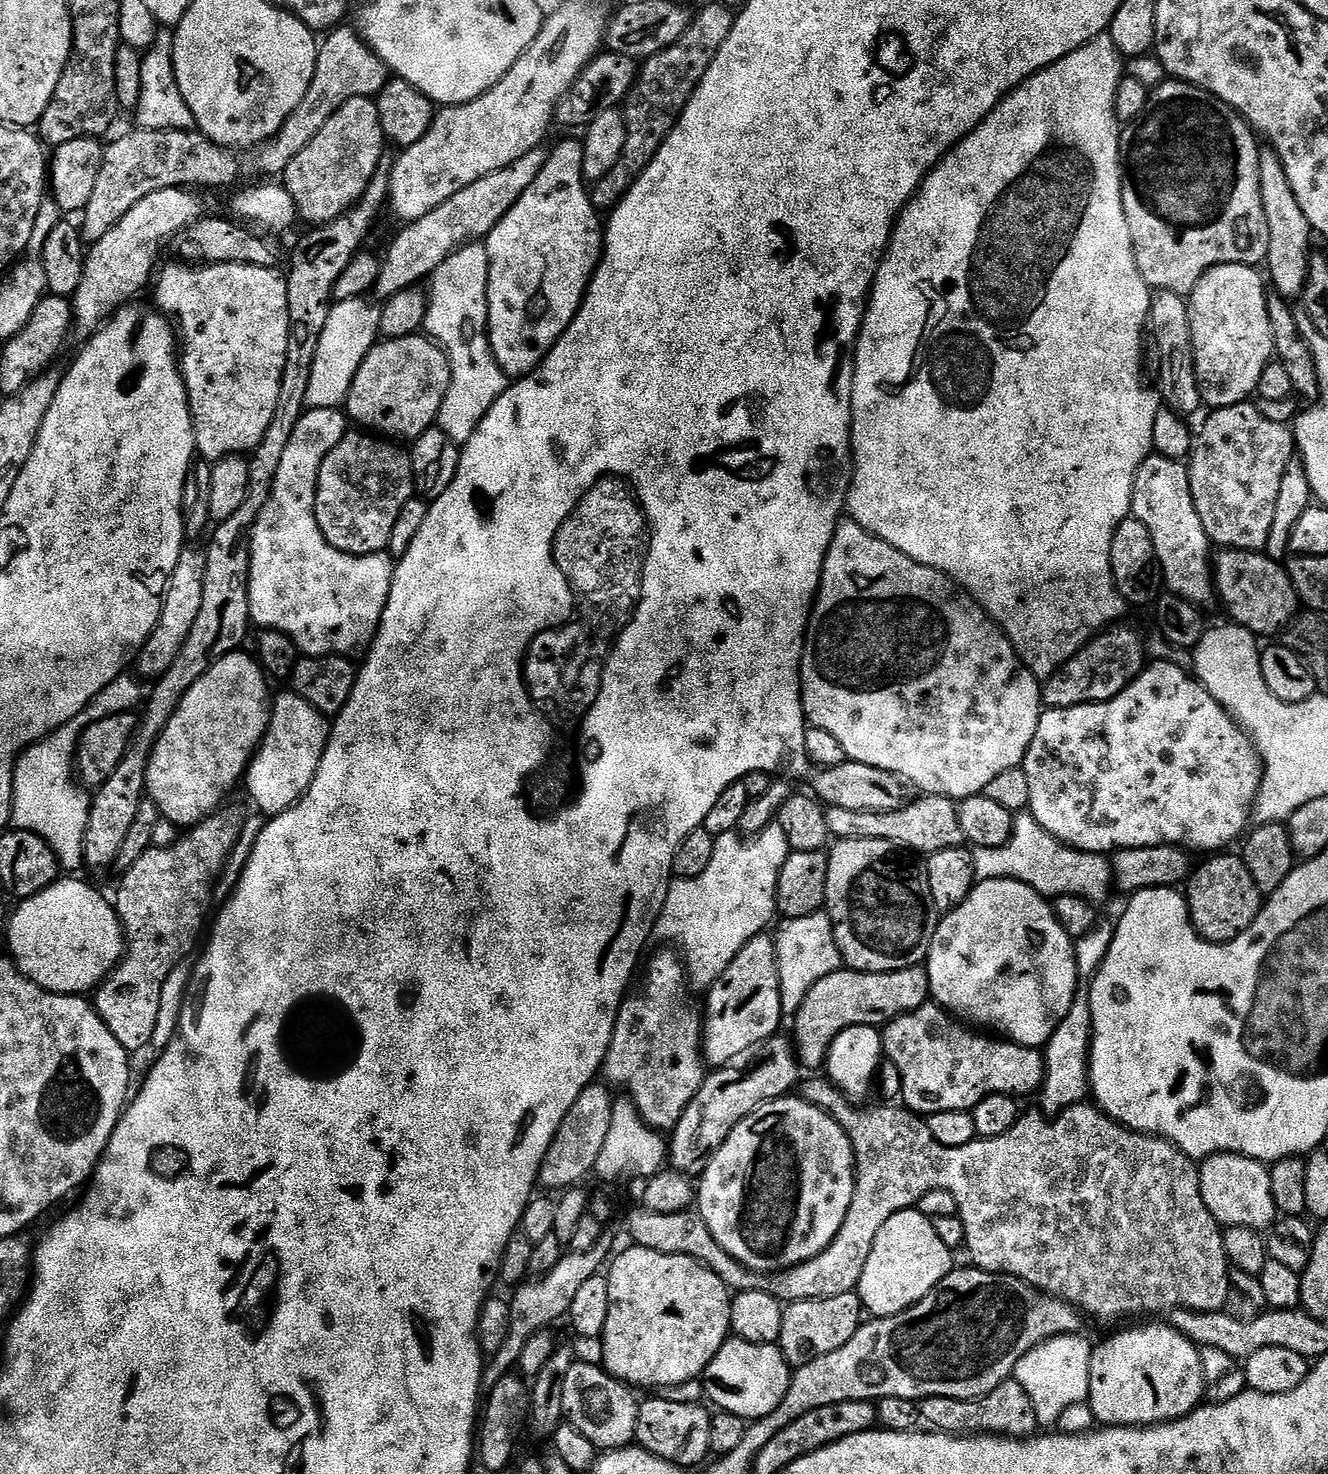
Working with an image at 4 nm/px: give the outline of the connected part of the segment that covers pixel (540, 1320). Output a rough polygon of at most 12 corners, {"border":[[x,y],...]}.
{"border":[[607,1239],[568,1250],[510,1296],[506,1342],[484,1365],[490,1389],[519,1365],[532,1336],[565,1319],[605,1267]]}

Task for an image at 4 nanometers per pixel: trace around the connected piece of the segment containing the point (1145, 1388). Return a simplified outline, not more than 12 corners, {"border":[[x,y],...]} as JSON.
{"border":[[1171,1323],[1097,1343],[1086,1402],[1101,1425],[1189,1416],[1200,1348]]}

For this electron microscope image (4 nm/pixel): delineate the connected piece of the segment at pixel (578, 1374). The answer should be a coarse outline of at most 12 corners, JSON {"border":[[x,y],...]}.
{"border":[[574,1362],[564,1420],[597,1450],[635,1441],[640,1400],[599,1363]]}

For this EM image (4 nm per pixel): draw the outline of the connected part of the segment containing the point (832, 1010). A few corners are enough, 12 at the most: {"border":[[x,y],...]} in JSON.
{"border":[[920,966],[831,972],[794,1014],[794,1047],[819,1069],[835,1036],[883,1026],[929,996]]}

